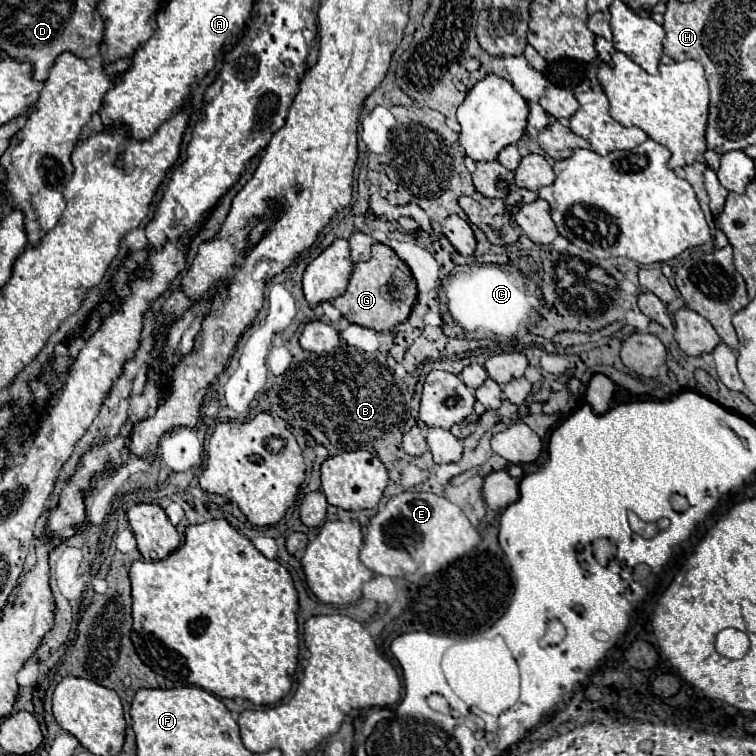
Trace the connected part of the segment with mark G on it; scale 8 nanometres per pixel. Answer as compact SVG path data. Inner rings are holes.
M376 242L372 246L370 260L354 264L354 272L346 292L342 296L336 296L332 300L332 306L338 308L342 316L352 324L376 332L388 332L408 318L416 294L416 280L412 280L410 268L396 256L396 252L392 252L392 248Z

